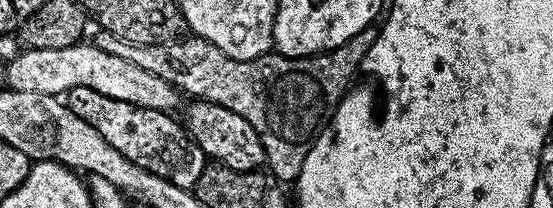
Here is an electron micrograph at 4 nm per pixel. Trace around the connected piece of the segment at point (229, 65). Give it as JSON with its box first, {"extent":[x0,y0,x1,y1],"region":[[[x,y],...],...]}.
{"extent":[93,26,377,184],"region":[[[374,26],[366,27],[361,33],[349,37],[345,45],[337,45],[337,49],[323,51],[320,55],[303,55],[300,59],[290,59],[288,55],[268,53],[241,61],[221,53],[217,45],[198,37],[180,37],[170,39],[167,43],[154,43],[153,45],[137,45],[127,43],[124,39],[118,39],[113,33],[100,30],[99,36],[93,39],[96,47],[105,49],[105,53],[113,53],[117,57],[125,57],[125,61],[133,61],[133,65],[141,65],[141,69],[149,69],[149,73],[157,73],[165,81],[179,88],[184,96],[194,97],[196,100],[212,103],[213,105],[225,105],[225,109],[233,109],[240,117],[245,117],[253,129],[257,129],[257,137],[261,137],[261,145],[267,154],[267,163],[271,171],[283,183],[294,184],[301,173],[301,165],[309,153],[309,149],[315,144],[315,136],[322,131],[330,120],[334,110],[342,101],[352,86],[351,78],[360,74],[365,57],[373,45],[377,34]]]}

